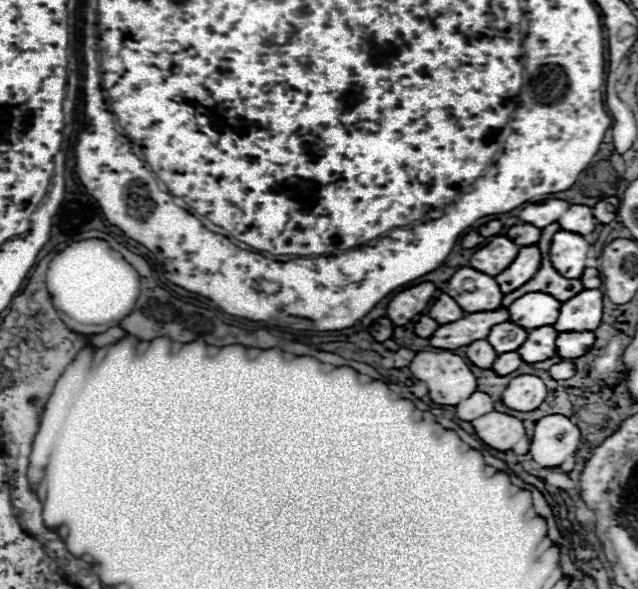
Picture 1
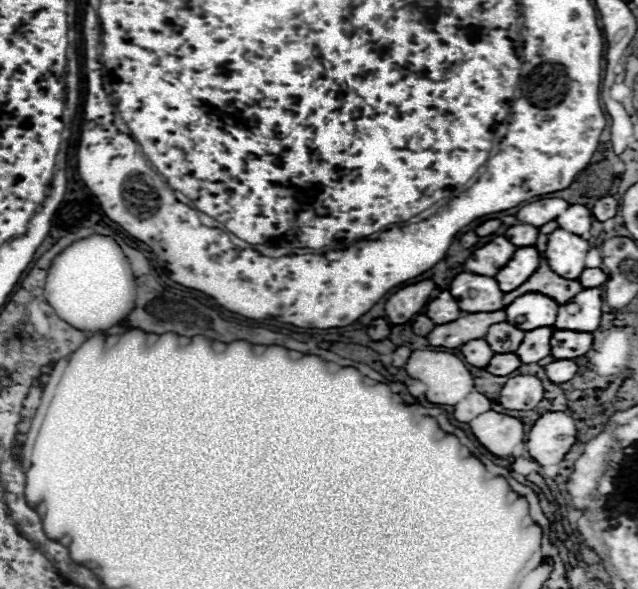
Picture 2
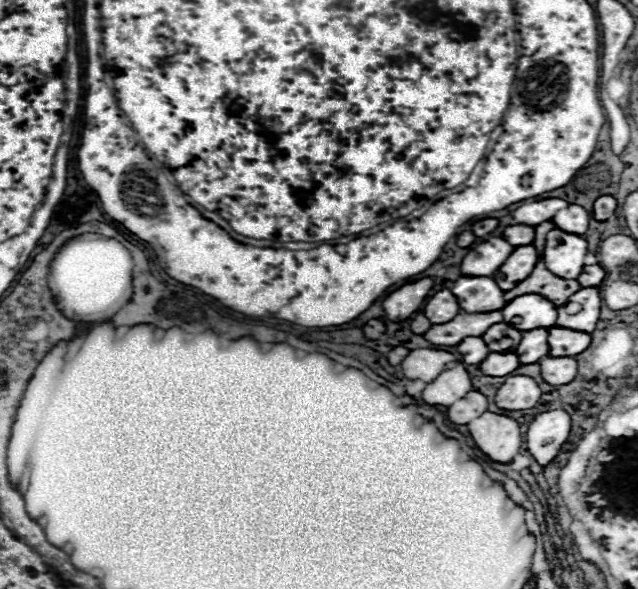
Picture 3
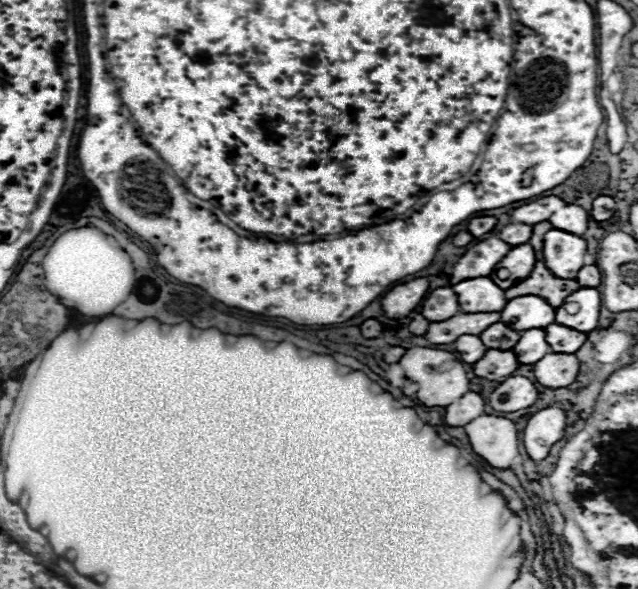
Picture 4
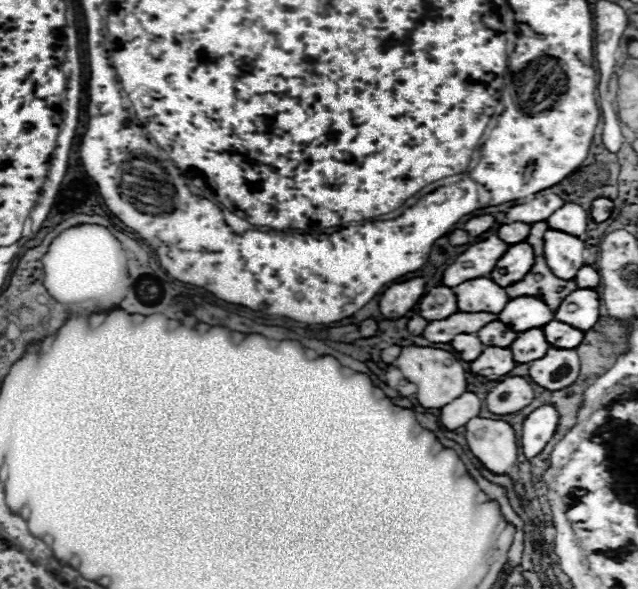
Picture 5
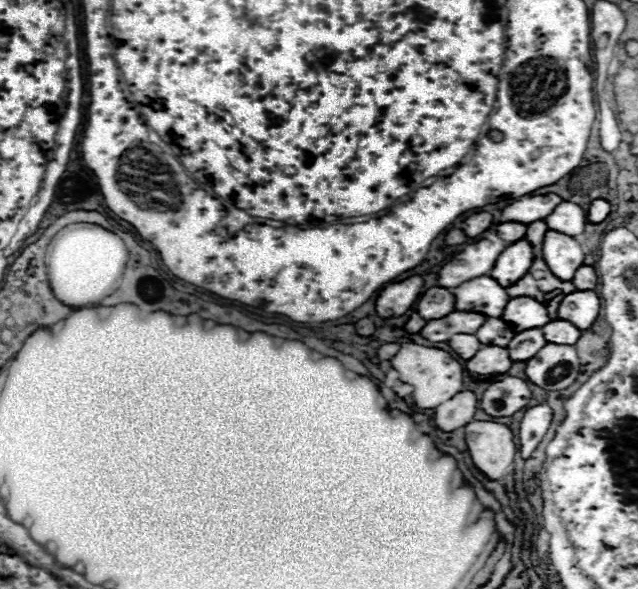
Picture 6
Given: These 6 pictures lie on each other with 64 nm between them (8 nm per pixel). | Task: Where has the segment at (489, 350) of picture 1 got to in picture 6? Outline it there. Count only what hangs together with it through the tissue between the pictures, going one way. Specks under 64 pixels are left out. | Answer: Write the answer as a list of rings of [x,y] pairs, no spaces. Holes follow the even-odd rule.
[[[456,334],[448,340],[448,346],[462,358],[462,360],[470,360],[478,348],[482,348],[482,344],[478,342],[478,338],[474,334]]]

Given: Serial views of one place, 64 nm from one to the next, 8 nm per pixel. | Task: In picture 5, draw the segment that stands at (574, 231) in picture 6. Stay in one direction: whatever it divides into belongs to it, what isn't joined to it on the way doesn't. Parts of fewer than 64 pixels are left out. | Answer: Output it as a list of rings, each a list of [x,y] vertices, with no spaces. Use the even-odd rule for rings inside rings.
[[[564,204],[546,222],[552,230],[560,230],[572,236],[582,236],[586,232],[588,212],[578,204]]]

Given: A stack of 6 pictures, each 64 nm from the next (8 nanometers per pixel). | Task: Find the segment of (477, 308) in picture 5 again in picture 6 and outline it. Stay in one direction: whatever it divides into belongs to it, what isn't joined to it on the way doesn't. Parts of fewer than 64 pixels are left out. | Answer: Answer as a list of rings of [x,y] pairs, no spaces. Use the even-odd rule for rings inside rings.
[[[478,276],[472,278],[458,288],[452,288],[454,294],[454,308],[468,310],[468,312],[484,312],[488,318],[500,318],[504,306],[508,304],[506,288],[502,288],[492,276]]]

